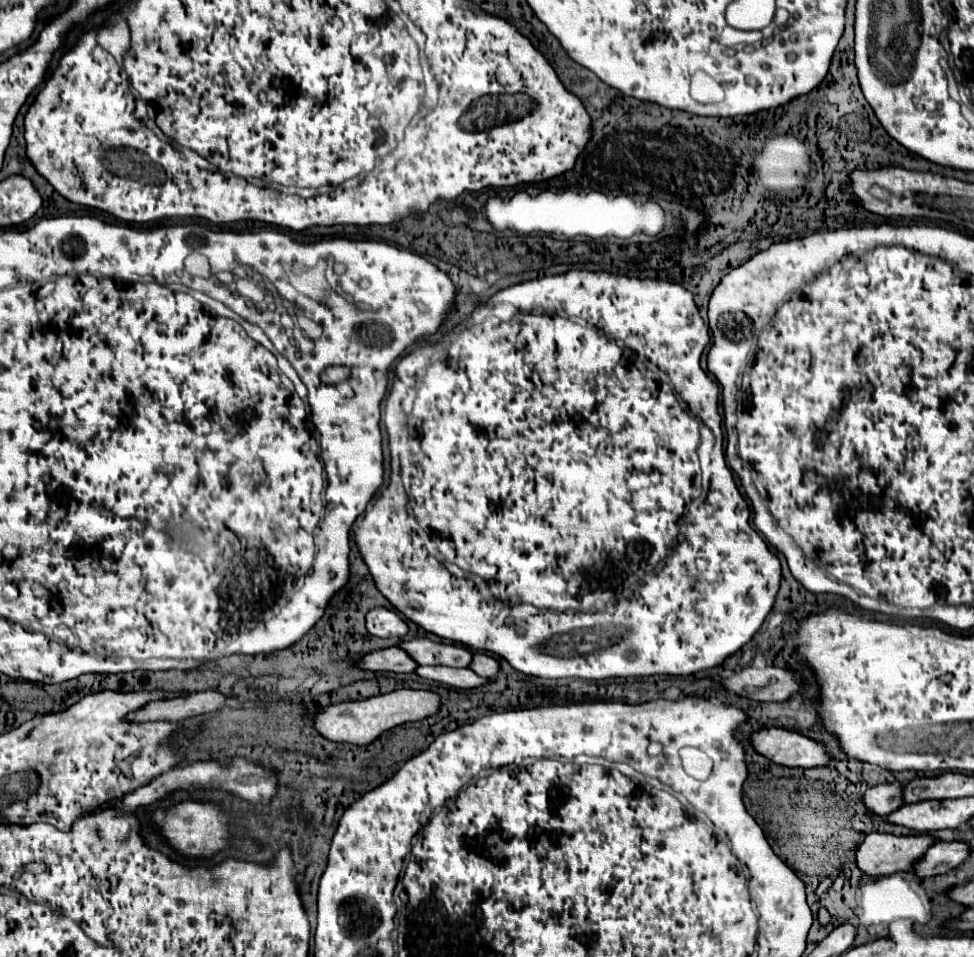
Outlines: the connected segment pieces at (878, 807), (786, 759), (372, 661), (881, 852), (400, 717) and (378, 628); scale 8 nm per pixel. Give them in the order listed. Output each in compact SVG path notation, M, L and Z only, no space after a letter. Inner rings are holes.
M901 781L875 785L875 787L867 789L863 801L865 801L867 809L871 809L873 813L889 815L897 807L903 805L903 789L905 789L905 783L901 783Z
M761 729L753 735L753 745L761 755L777 765L807 769L825 767L831 763L831 755L821 741L789 729Z
M399 645L379 649L369 653L359 661L359 667L371 669L371 671L393 671L393 673L413 673L417 669L417 661L407 655L405 649Z
M871 833L857 849L857 865L869 877L911 871L913 865L919 859L923 859L923 855L933 843L937 843L937 839L929 833L919 835Z
M397 689L385 695L369 697L365 701L347 701L339 705L329 705L325 711L317 713L315 729L331 741L345 741L345 743L359 743L367 745L383 731L393 729L395 725L403 725L409 721L419 721L439 713L441 709L441 695L427 689Z
M371 609L367 613L367 631L377 637L405 637L409 625L397 611Z

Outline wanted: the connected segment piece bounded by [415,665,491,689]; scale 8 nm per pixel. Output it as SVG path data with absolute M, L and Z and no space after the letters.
M427 665L427 667L419 667L415 673L425 679L443 683L447 687L459 687L459 689L473 689L473 687L481 687L481 685L491 683L491 679L477 675L469 667L459 669L459 667L429 667Z

